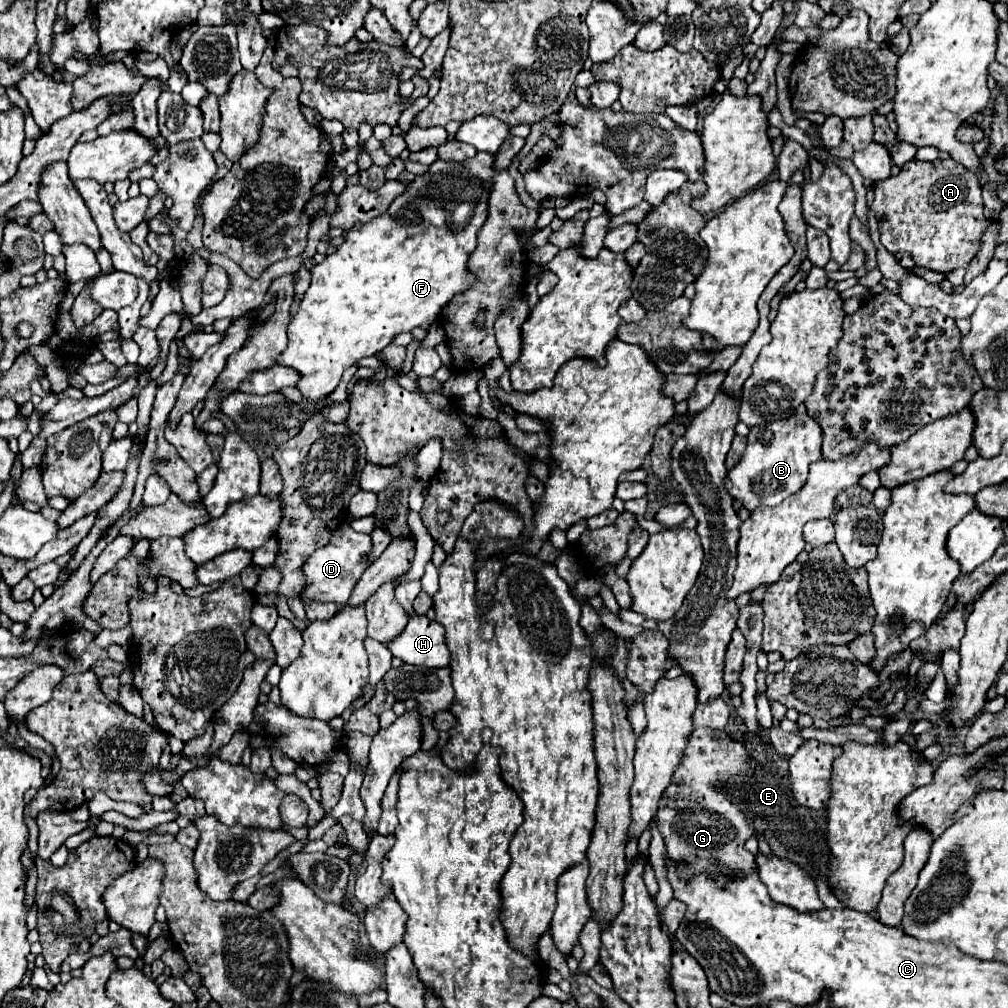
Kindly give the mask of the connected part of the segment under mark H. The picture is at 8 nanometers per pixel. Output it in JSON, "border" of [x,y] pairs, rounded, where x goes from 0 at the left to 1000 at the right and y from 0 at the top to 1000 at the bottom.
{"border":[[[421,610],[407,614],[403,626],[399,626],[385,644],[391,652],[415,662],[444,662],[446,658],[446,644],[442,642],[438,620]]]}

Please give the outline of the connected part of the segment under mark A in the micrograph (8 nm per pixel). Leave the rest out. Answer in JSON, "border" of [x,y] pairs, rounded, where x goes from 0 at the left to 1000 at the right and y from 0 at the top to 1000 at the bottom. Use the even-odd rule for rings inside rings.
{"border":[[[905,158],[891,174],[869,182],[863,207],[871,219],[873,239],[883,251],[899,249],[911,265],[931,271],[960,265],[970,249],[972,233],[978,227],[974,186],[968,174],[946,158],[935,158],[931,162]]]}

